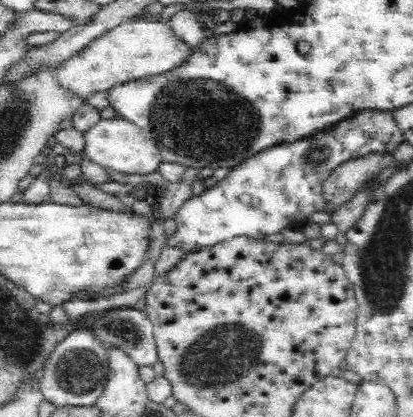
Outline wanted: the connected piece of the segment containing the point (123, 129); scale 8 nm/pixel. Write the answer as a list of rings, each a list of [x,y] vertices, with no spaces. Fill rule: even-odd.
[[[122,118],[101,119],[93,128],[83,132],[85,155],[90,161],[108,170],[121,174],[148,175],[157,172],[162,164],[161,150],[151,140],[142,135],[132,122]]]

